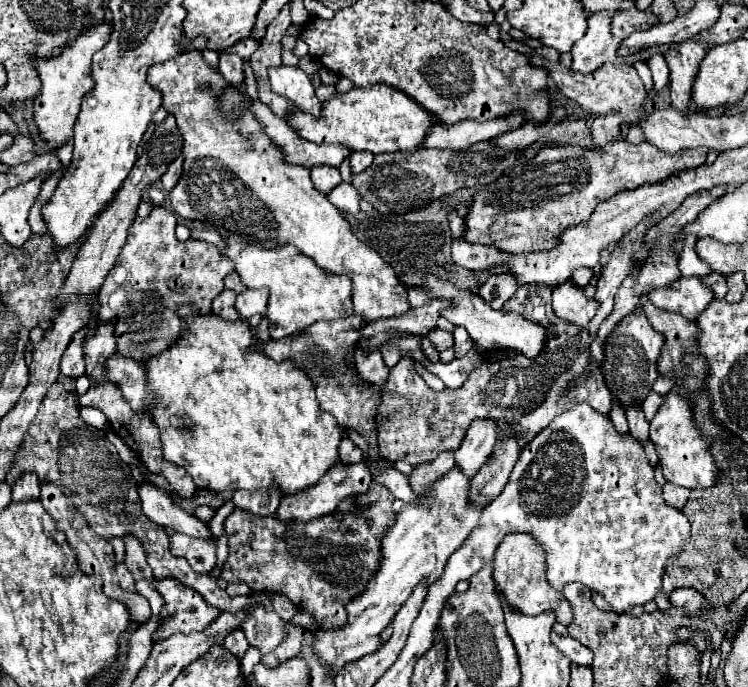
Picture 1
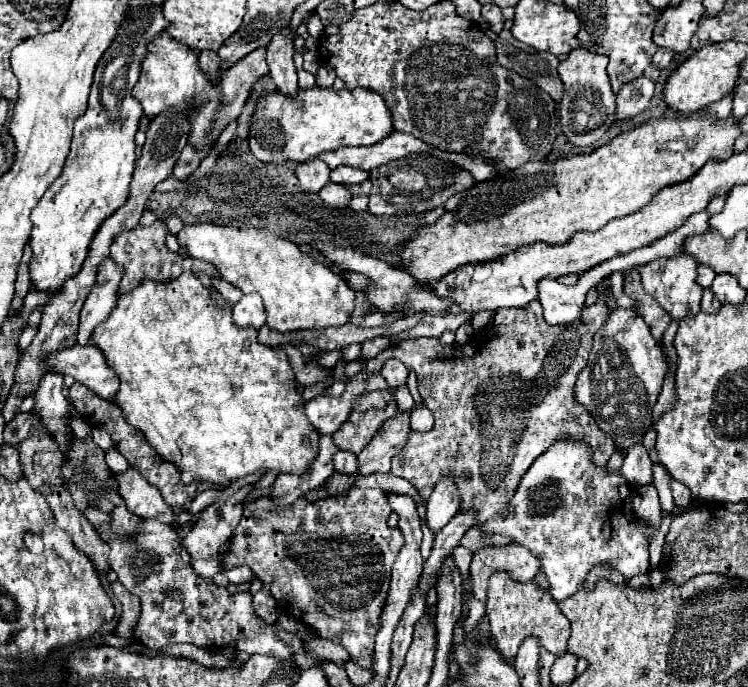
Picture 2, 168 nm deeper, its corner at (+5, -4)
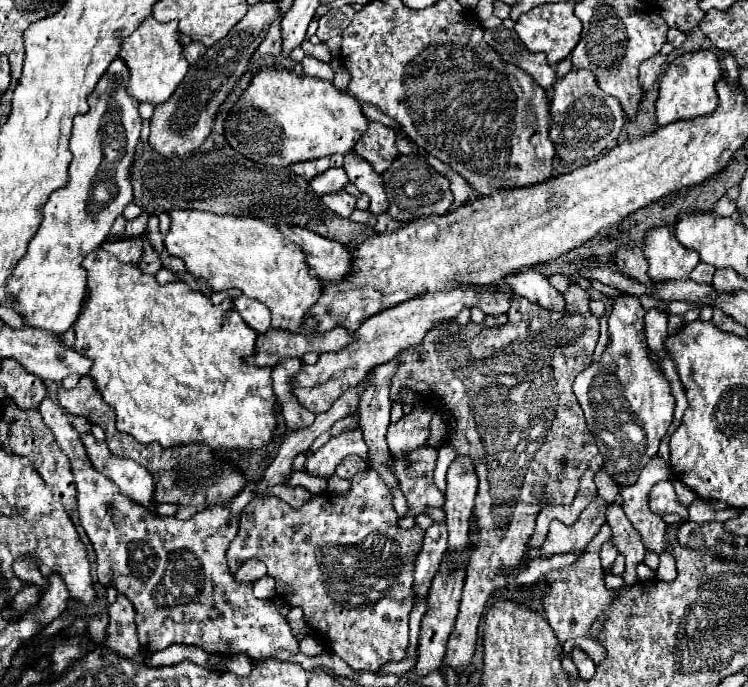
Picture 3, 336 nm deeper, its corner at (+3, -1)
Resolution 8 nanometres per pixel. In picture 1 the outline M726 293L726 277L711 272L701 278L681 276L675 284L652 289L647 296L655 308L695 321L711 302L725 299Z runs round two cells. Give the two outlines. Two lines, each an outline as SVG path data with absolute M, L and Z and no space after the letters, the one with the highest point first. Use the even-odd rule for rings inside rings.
M718 272L708 273L706 276L702 276L702 283L708 288L711 288L711 292L714 292L715 300L725 299L727 293L726 277Z
M681 276L669 287L650 290L647 296L655 308L674 312L691 321L701 316L715 300L714 292L702 283L702 279L685 276Z

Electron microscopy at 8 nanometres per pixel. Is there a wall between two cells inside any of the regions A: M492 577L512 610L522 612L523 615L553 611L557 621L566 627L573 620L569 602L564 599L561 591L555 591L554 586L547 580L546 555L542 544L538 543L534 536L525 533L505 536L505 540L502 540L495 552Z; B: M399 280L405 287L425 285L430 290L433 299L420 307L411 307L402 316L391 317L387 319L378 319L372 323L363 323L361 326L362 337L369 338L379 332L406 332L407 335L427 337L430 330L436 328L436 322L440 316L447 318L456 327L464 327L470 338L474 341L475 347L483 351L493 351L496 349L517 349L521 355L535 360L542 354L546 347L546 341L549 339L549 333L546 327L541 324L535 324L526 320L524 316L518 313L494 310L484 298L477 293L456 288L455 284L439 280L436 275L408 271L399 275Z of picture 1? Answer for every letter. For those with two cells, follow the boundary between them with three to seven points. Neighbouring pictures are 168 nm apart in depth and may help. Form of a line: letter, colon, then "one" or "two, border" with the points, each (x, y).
A: one
B: two, border (433, 298), (446, 297), (451, 303), (449, 308), (440, 313), (441, 315)

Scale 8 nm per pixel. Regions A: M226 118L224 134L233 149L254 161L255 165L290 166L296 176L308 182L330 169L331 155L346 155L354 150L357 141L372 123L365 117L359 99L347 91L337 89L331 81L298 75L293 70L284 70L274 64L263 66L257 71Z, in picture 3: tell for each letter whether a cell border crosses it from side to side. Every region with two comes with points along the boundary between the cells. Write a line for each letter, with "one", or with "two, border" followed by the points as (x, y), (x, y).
A: two, border (329, 157), (322, 156), (317, 159), (302, 160), (290, 166)

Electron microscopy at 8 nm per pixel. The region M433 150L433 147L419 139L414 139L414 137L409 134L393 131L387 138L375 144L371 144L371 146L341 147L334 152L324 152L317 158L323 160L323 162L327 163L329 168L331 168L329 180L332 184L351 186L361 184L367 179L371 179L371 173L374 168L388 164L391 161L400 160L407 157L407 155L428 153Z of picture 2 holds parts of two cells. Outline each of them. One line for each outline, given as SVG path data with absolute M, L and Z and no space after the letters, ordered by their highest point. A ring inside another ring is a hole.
M393 131L387 138L371 146L341 147L334 152L324 152L317 158L327 163L331 170L341 166L352 166L371 174L374 168L391 161L433 150L433 147L409 134Z
M341 166L331 170L329 180L332 184L340 186L351 186L361 184L367 179L371 179L371 174L360 168L352 168L352 166Z

